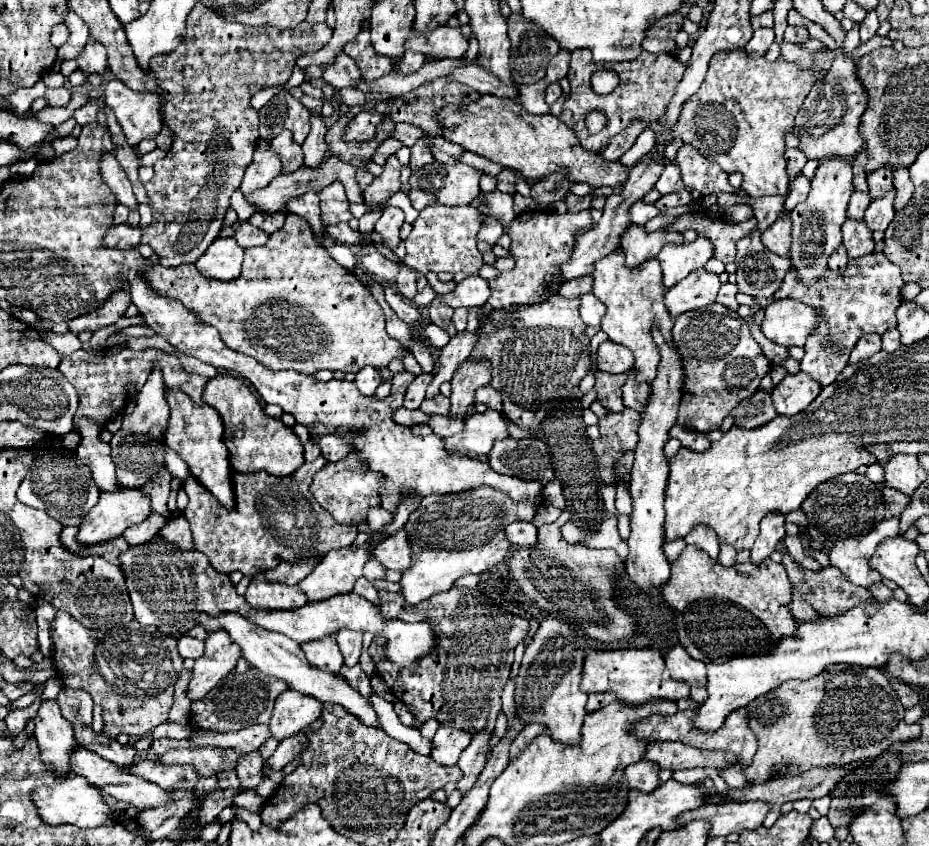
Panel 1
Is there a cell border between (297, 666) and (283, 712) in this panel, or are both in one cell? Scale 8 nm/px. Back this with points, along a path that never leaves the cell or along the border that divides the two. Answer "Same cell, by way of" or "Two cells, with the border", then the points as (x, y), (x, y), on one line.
Two cells, with the border (289, 689), (297, 690), (298, 692), (301, 692), (302, 694), (308, 696), (313, 696), (314, 698), (316, 698), (317, 701), (323, 703)

